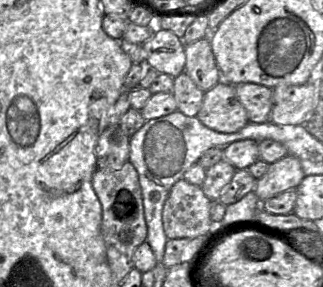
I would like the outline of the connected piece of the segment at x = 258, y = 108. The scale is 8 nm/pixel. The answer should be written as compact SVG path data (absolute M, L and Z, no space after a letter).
M256 83L234 85L241 104L246 109L252 123L265 123L270 120L273 106L273 89Z

